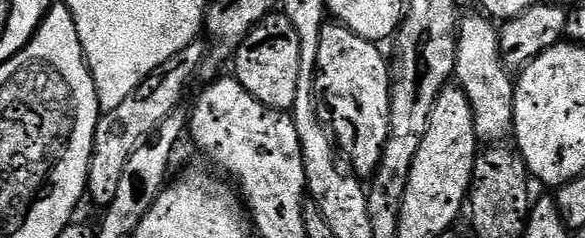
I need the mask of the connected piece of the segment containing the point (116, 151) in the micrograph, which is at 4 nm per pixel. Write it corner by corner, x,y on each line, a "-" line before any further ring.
195,40
188,44
188,48
180,48
172,60
164,60
156,72
149,74
131,94
124,96
117,108
107,110
99,117
86,181
86,194
98,208
112,204
120,184
120,175
124,173
124,164
128,164
128,156
132,156
132,152
154,131
160,120
179,109
181,102
178,101
186,90
186,82
196,78
207,54
207,43
202,40

